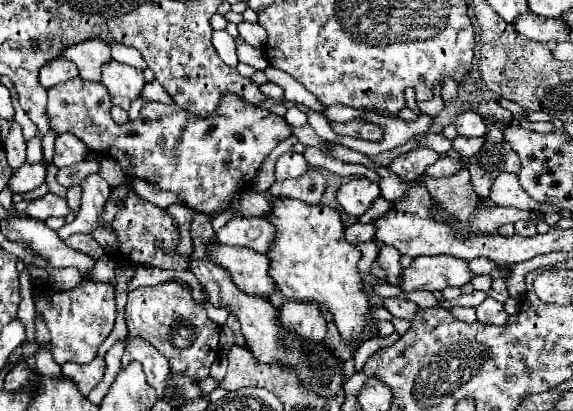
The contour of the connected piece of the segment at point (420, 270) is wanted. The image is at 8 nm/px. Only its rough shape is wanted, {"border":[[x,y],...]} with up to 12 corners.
{"border":[[448,254],[420,256],[400,288],[444,290],[470,282],[468,262]]}

